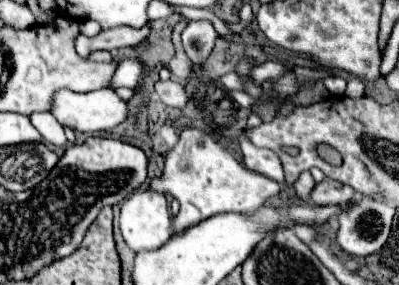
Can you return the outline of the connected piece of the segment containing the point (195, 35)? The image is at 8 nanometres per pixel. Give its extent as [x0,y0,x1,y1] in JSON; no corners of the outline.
[182,22,218,64]

